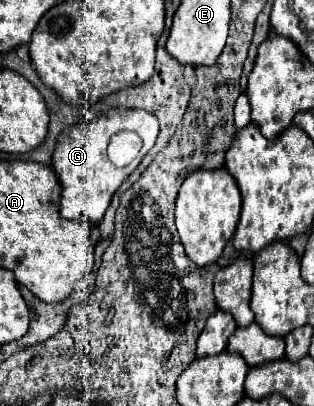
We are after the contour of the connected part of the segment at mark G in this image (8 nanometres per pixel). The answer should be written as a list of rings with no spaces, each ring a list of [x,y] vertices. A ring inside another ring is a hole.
[[[111,109],[109,113],[101,115],[97,121],[89,123],[89,127],[77,125],[67,131],[63,131],[57,139],[57,147],[53,153],[53,169],[63,185],[63,197],[61,197],[61,215],[65,219],[79,219],[89,225],[99,225],[107,207],[111,205],[111,199],[115,191],[121,187],[121,183],[137,169],[145,153],[153,147],[159,133],[159,123],[151,113],[145,113],[143,109]],[[119,131],[135,131],[143,139],[143,149],[139,157],[125,169],[117,169],[107,155],[109,139]]]

